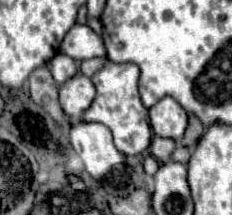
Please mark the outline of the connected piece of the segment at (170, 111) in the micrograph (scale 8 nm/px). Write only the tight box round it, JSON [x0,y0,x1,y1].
[149,97,189,141]

